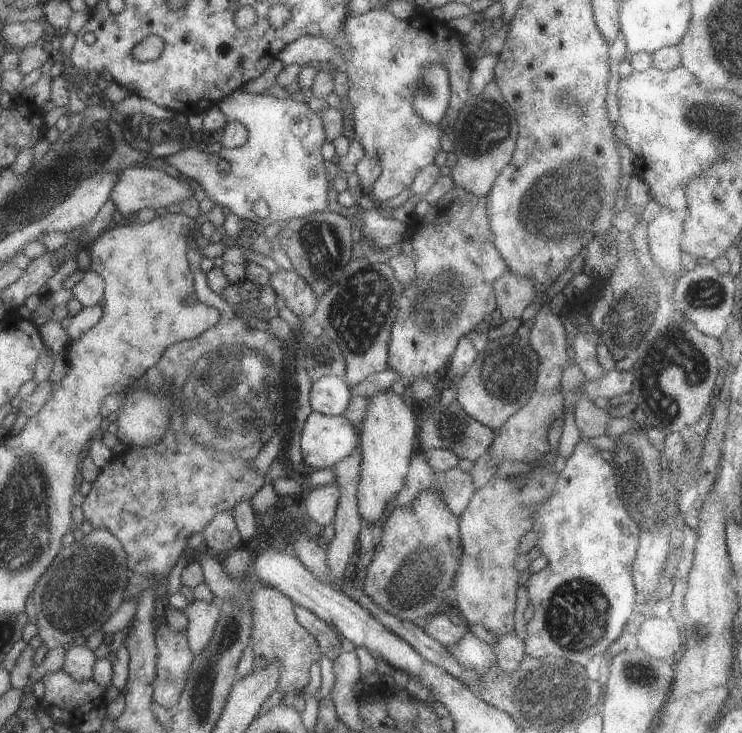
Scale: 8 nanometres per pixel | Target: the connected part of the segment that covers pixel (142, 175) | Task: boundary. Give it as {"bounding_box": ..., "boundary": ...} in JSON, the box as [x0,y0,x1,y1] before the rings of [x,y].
{"bounding_box":[109,166,193,218],"boundary":[[[127,166],[117,174],[117,180],[115,180],[115,186],[111,188],[109,200],[115,204],[117,212],[121,212],[125,218],[129,218],[135,212],[139,212],[141,208],[153,208],[153,210],[159,210],[161,206],[169,208],[173,204],[187,200],[189,196],[193,196],[193,190],[189,186],[189,180],[185,180],[183,176],[171,178],[163,170],[157,170],[153,166],[149,166],[149,168]]]}

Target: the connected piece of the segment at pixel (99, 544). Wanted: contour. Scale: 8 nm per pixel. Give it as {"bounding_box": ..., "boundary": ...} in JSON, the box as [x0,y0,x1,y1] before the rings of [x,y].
{"bounding_box":[31,530,133,650],"boundary":[[[91,530],[79,542],[63,546],[47,566],[47,572],[39,576],[31,594],[37,608],[35,626],[41,642],[49,650],[87,646],[85,640],[101,630],[123,604],[123,590],[131,576],[133,572],[127,568],[127,554],[121,542],[107,530]]]}

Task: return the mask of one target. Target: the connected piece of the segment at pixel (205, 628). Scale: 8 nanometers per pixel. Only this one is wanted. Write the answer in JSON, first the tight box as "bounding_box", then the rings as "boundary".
{"bounding_box":[183,598,221,656],"boundary":[[[215,598],[195,600],[185,608],[185,614],[189,618],[189,624],[183,634],[187,638],[189,650],[193,652],[193,656],[197,656],[211,640],[215,622],[219,620],[219,614],[221,614],[221,606]]]}

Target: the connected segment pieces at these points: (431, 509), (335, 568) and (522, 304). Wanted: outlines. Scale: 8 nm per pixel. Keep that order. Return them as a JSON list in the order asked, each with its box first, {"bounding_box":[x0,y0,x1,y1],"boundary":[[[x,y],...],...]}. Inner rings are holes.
[{"bounding_box":[361,488,463,622],"boundary":[[[437,488],[421,490],[409,506],[391,508],[381,520],[383,534],[373,548],[361,590],[375,606],[401,622],[423,622],[437,612],[451,612],[451,586],[463,556],[459,518],[447,508]]]},{"bounding_box":[325,446,361,588],"boundary":[[[355,446],[351,450],[351,454],[347,454],[347,458],[343,458],[339,464],[335,464],[331,468],[331,472],[335,474],[335,484],[339,486],[339,504],[337,504],[337,512],[335,512],[335,518],[333,518],[333,528],[335,528],[335,536],[333,540],[329,542],[329,546],[325,548],[325,562],[327,562],[327,568],[333,576],[333,588],[339,588],[337,582],[341,578],[345,578],[345,574],[349,572],[349,558],[351,554],[357,550],[355,548],[355,542],[357,542],[357,536],[359,536],[359,528],[361,528],[361,516],[359,516],[359,510],[357,510],[357,484],[359,484],[359,466],[361,466],[361,448]]]},{"bounding_box":[493,272,535,322],"boundary":[[[505,272],[497,280],[493,280],[493,296],[497,300],[497,310],[501,318],[507,322],[509,318],[521,318],[523,310],[531,304],[535,296],[535,288],[531,280],[517,278]]]}]

